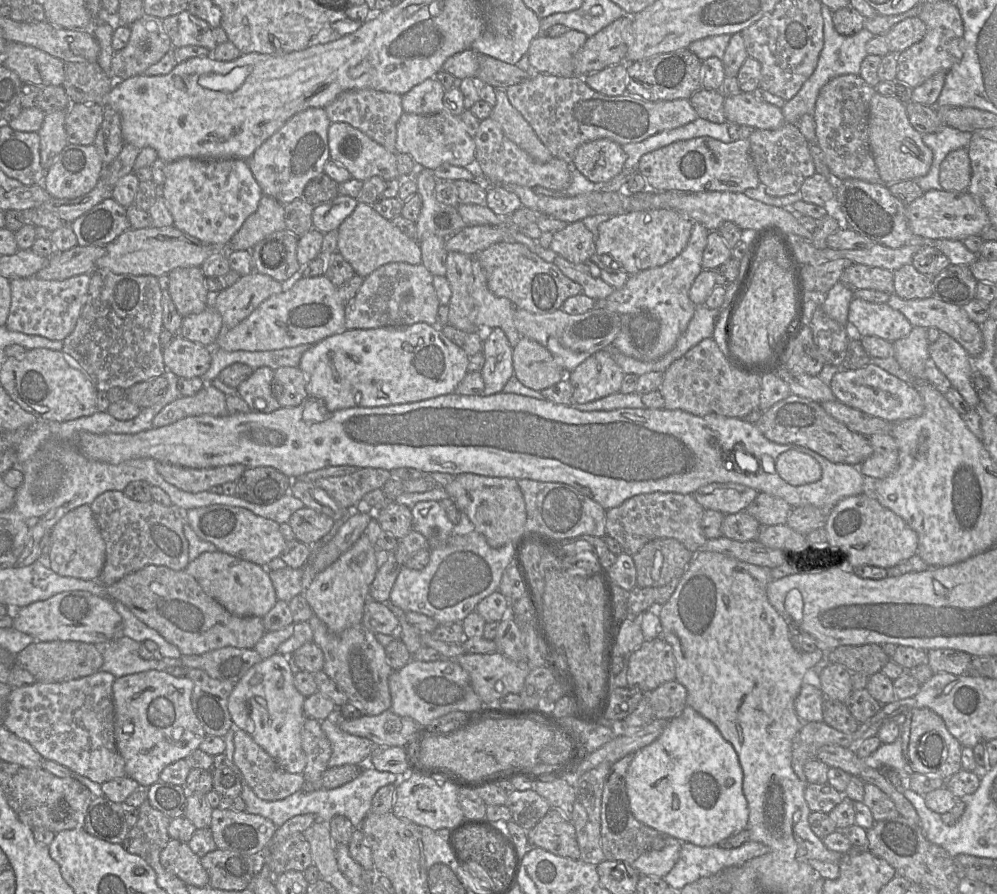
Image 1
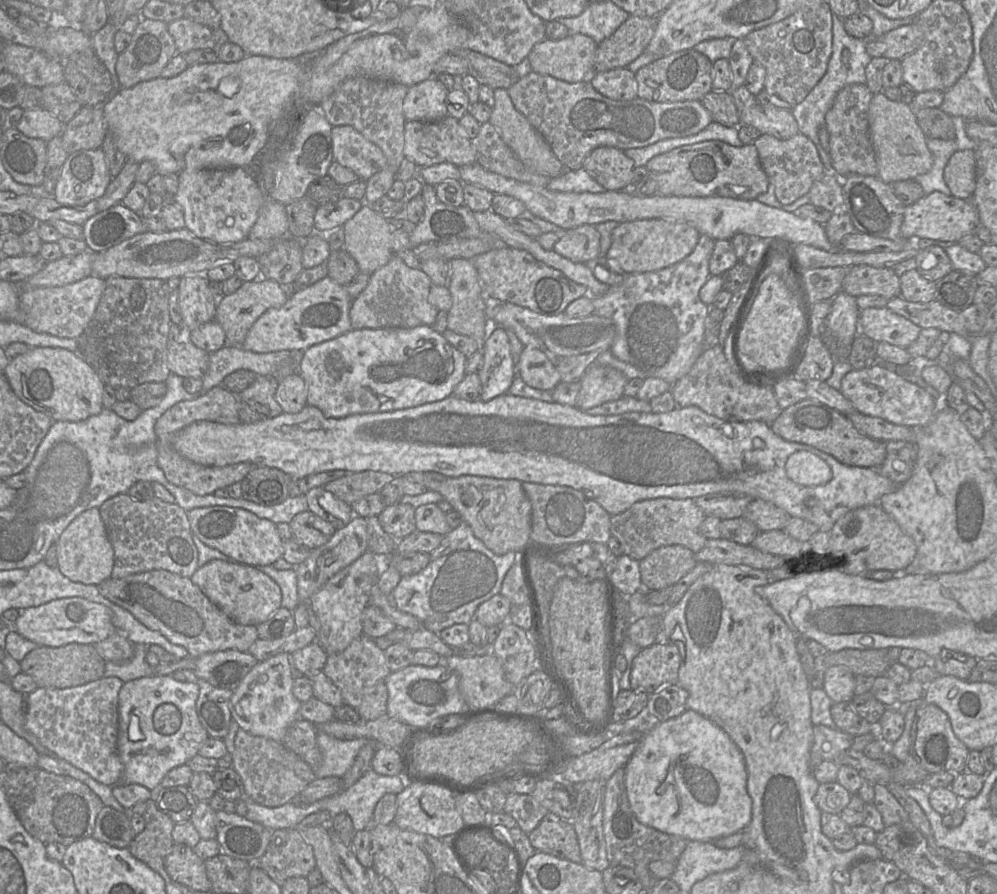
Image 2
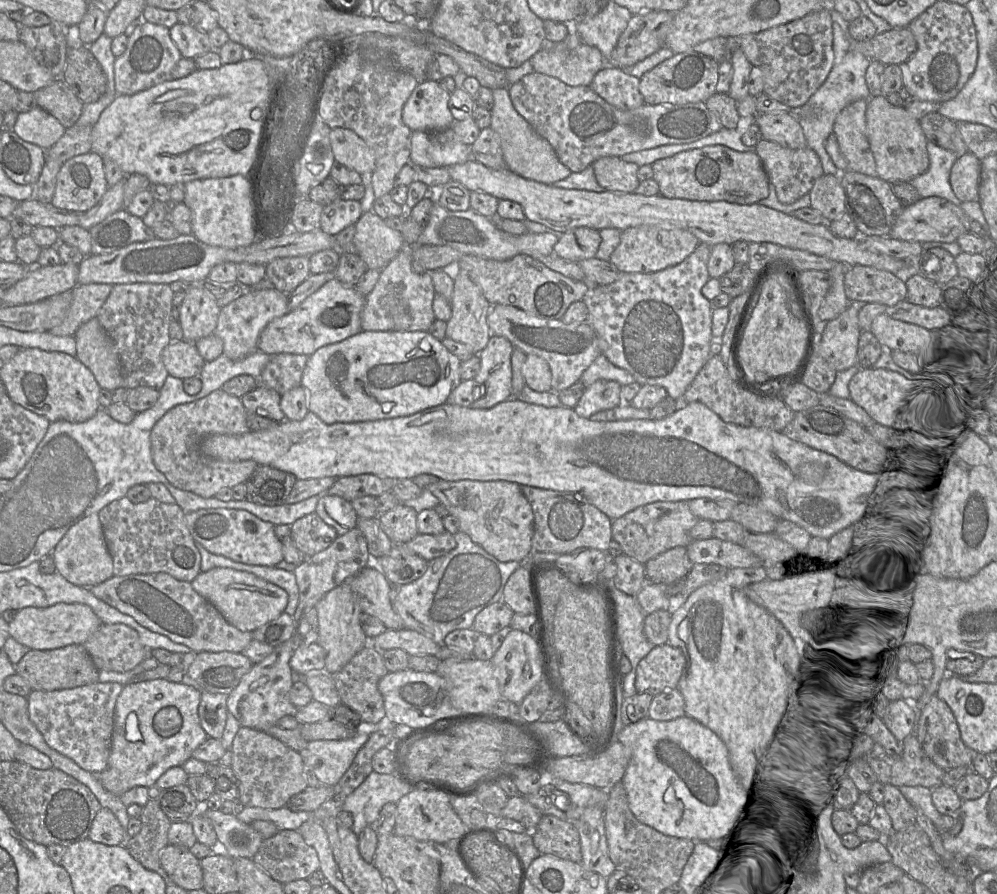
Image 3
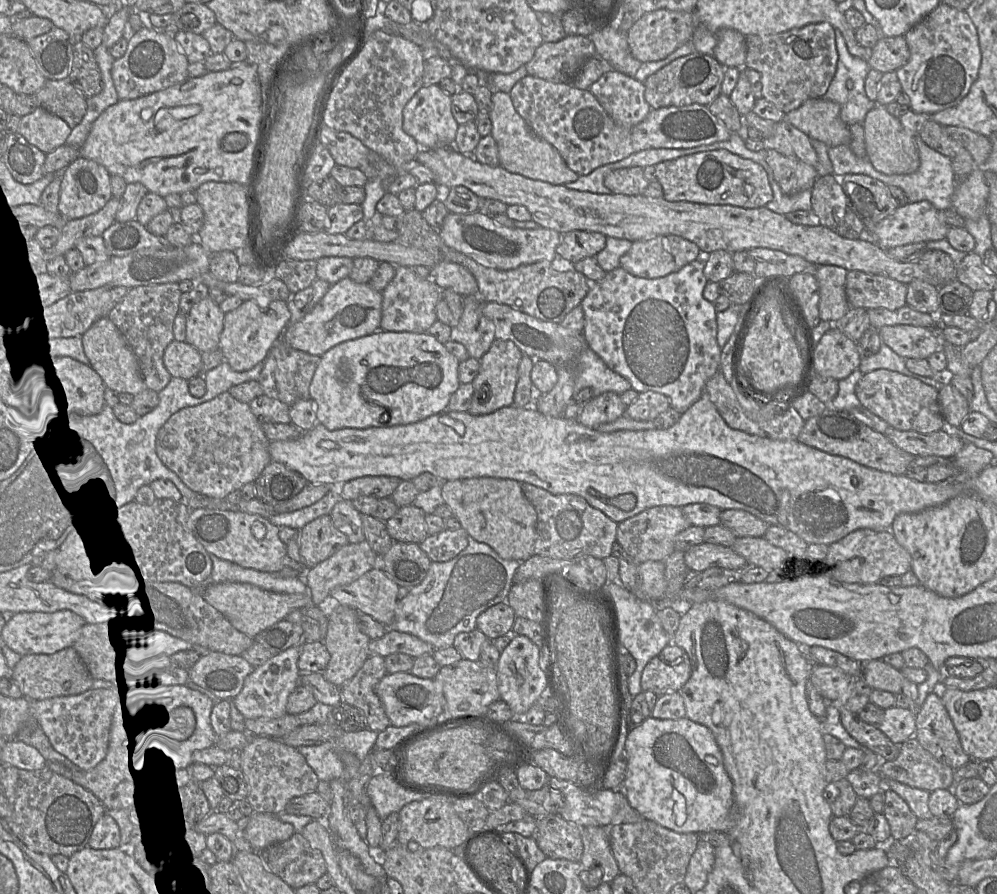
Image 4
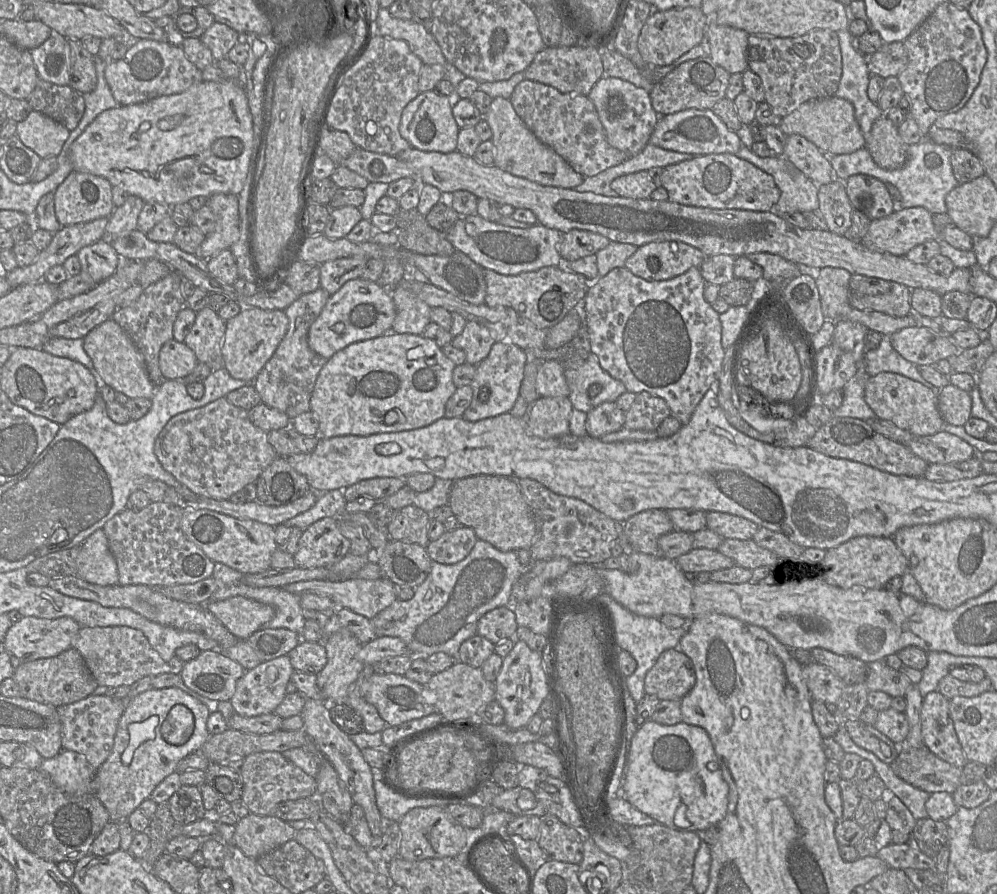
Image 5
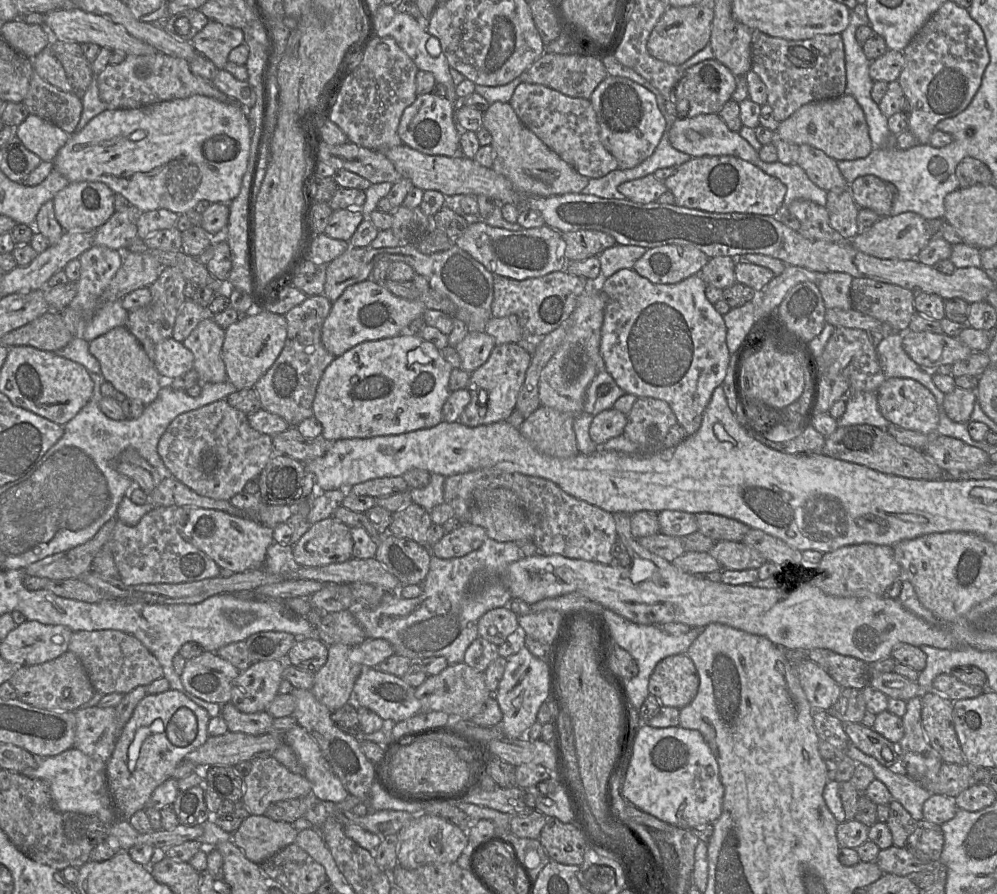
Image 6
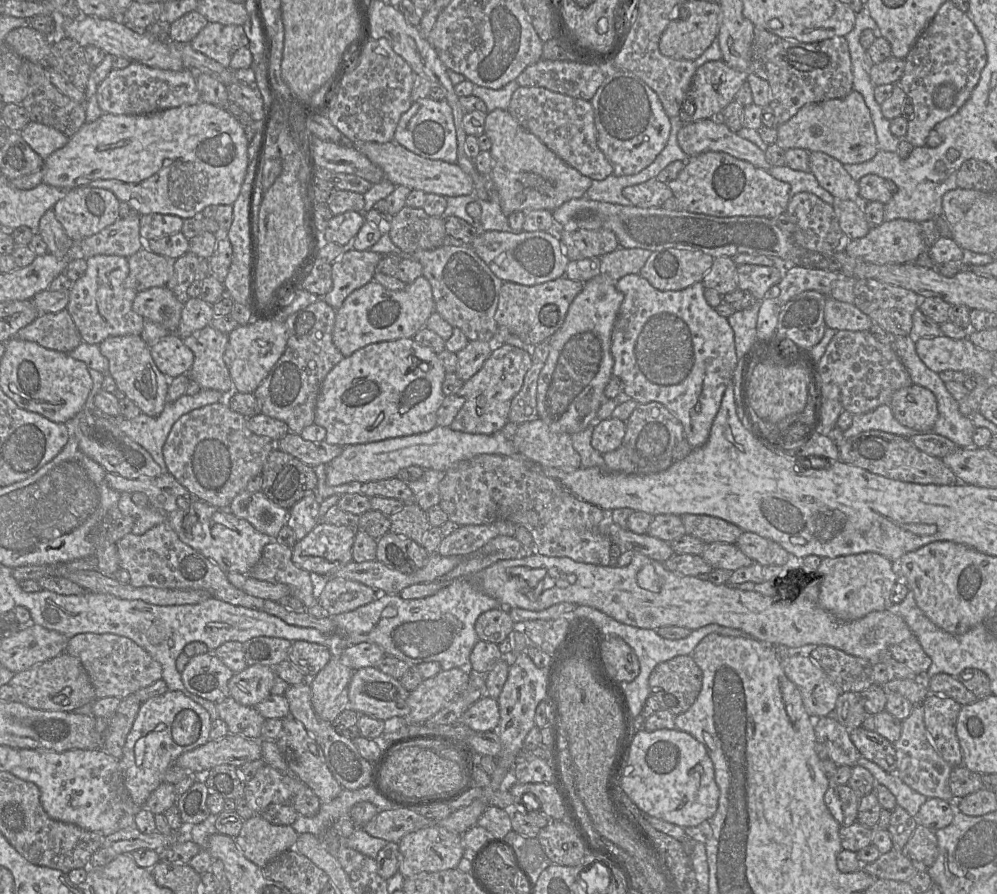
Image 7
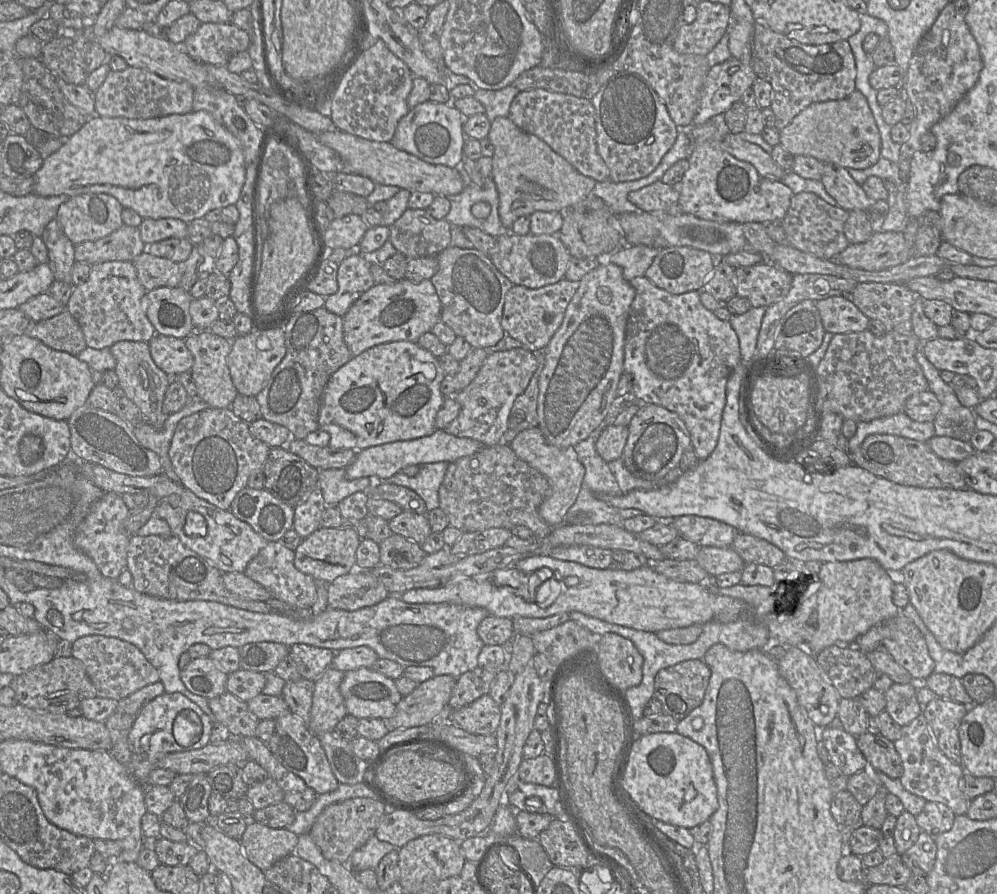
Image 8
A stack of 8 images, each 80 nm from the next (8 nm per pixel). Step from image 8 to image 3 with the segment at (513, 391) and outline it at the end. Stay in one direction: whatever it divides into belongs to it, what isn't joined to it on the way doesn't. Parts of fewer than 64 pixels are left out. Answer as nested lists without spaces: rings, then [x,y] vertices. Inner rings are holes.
[[[497,335],[490,336],[487,345],[478,354],[481,360],[481,366],[476,376],[473,378],[476,382],[478,394],[476,397],[476,391],[475,391],[475,398],[471,405],[472,408],[489,409],[513,397],[512,396],[512,367],[511,367],[511,355],[513,350],[514,350],[514,346],[508,339]]]

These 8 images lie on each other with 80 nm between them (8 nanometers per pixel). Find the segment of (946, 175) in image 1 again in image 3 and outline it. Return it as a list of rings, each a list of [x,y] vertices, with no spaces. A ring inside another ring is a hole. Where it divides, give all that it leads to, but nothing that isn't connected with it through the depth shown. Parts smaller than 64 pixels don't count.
[[[970,152],[957,157],[950,171],[949,182],[959,201],[978,200],[980,160]]]

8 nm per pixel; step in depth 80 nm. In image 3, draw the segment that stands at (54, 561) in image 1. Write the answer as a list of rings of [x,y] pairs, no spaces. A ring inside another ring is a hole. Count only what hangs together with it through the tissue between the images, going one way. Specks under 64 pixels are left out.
[[[91,514],[73,525],[54,549],[56,571],[68,582],[91,588],[114,576],[99,514]]]

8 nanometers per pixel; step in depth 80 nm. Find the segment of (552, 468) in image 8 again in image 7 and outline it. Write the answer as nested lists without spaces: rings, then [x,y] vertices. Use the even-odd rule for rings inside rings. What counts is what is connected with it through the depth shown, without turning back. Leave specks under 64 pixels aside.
[[[540,418],[520,424],[512,442],[520,455],[540,466],[565,472],[581,467],[581,457],[573,446],[572,435],[551,431]]]

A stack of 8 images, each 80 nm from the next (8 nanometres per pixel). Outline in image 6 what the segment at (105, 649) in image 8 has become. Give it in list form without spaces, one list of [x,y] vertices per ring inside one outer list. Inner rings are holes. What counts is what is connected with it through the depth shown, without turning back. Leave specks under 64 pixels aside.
[[[79,630],[72,634],[68,651],[81,660],[96,693],[127,694],[138,686],[147,686],[164,675],[158,659],[133,635],[119,630]]]

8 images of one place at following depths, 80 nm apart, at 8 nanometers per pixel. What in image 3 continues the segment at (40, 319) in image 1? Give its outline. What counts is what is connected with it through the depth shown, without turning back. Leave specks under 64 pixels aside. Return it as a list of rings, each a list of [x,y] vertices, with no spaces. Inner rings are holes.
[[[104,283],[76,285],[71,290],[72,302],[66,317],[49,333],[55,336],[74,336],[83,323],[97,316],[112,287],[113,285]]]

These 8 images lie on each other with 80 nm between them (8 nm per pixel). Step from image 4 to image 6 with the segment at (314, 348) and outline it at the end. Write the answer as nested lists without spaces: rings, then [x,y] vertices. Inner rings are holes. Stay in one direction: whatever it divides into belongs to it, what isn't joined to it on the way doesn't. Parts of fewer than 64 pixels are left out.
[[[367,279],[348,286],[332,303],[322,325],[321,341],[325,349],[337,357],[364,341],[405,333],[414,320],[422,318],[426,309],[424,303],[395,296],[381,283]]]

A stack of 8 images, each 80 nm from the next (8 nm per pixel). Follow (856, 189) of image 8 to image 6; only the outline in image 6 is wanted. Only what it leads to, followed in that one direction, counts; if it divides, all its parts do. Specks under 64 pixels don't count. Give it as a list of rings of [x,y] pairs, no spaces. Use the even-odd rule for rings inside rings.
[[[799,145],[797,165],[805,171],[814,184],[826,192],[849,187],[837,166],[837,161],[811,145]]]

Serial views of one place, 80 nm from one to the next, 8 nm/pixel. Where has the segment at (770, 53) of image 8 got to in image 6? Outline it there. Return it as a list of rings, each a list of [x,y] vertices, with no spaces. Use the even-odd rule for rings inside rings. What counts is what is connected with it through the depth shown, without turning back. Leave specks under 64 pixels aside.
[[[753,29],[751,33],[751,70],[755,72],[765,84],[767,89],[767,104],[772,108],[774,117],[777,121],[782,122],[789,118],[801,106],[821,100],[833,99],[845,94],[846,89],[846,68],[845,68],[845,52],[841,34],[819,34],[810,39],[805,40],[786,40],[779,37],[769,36],[757,29]]]

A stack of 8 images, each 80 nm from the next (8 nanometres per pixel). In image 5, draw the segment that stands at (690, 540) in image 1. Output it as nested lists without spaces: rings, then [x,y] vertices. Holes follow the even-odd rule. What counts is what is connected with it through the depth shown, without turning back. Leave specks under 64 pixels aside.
[[[664,509],[639,512],[626,520],[620,528],[634,551],[655,557],[664,557],[658,547],[658,539],[674,530],[673,523]]]

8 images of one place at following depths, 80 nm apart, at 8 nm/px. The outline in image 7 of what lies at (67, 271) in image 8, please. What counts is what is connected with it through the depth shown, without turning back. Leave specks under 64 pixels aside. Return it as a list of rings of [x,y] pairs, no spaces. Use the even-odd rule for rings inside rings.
[[[53,209],[47,210],[41,217],[38,233],[46,243],[48,252],[58,258],[65,257],[75,243],[66,234]]]

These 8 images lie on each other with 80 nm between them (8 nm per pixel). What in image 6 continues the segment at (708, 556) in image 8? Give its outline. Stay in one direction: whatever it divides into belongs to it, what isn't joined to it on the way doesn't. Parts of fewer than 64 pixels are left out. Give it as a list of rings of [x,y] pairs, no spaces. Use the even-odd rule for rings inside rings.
[[[718,541],[709,553],[723,569],[729,570],[759,569],[766,562],[758,551],[743,542]]]

